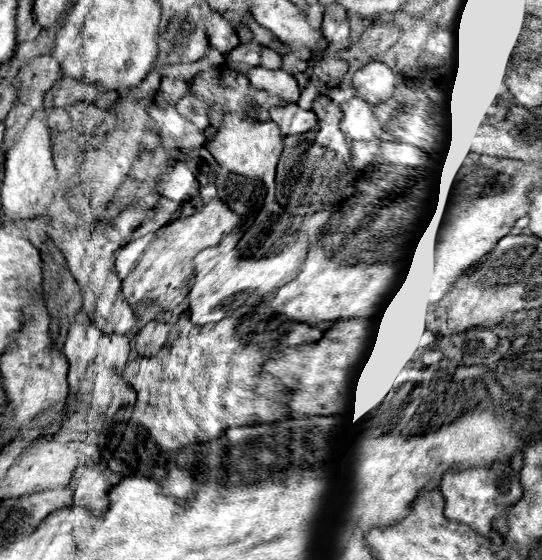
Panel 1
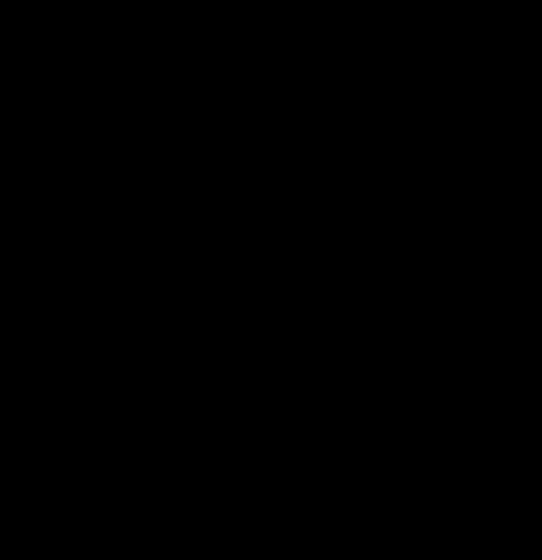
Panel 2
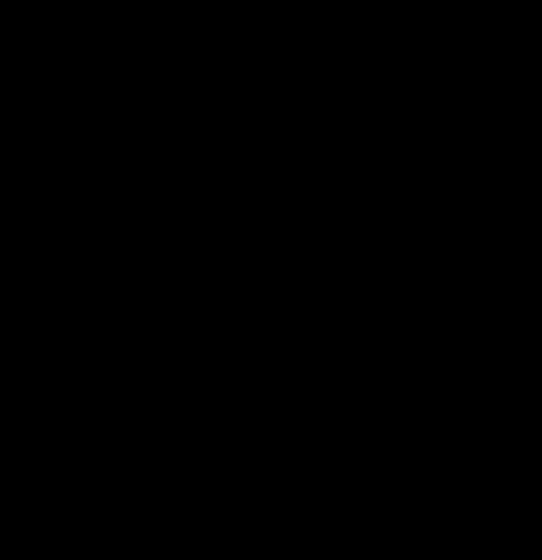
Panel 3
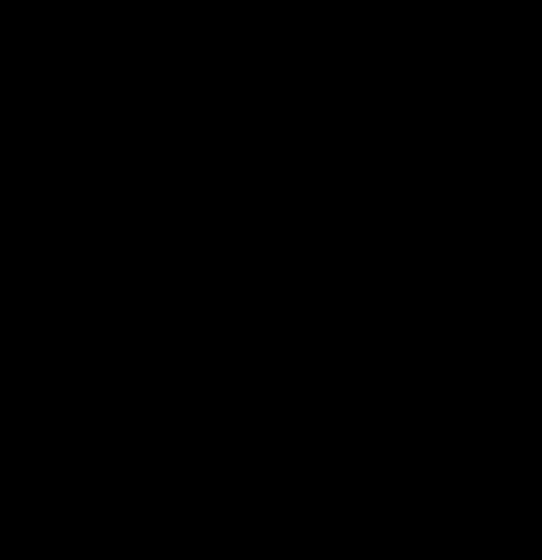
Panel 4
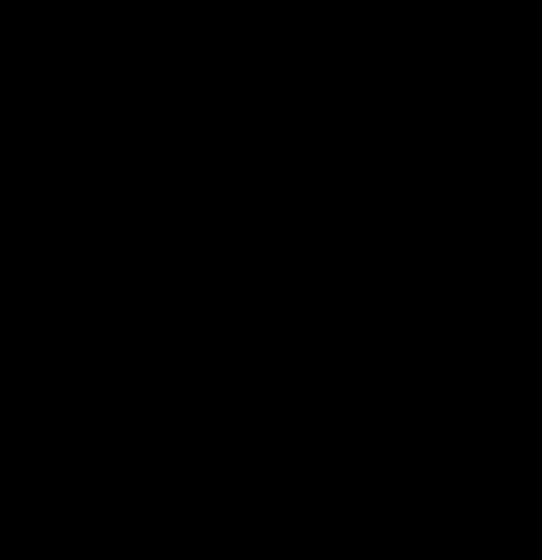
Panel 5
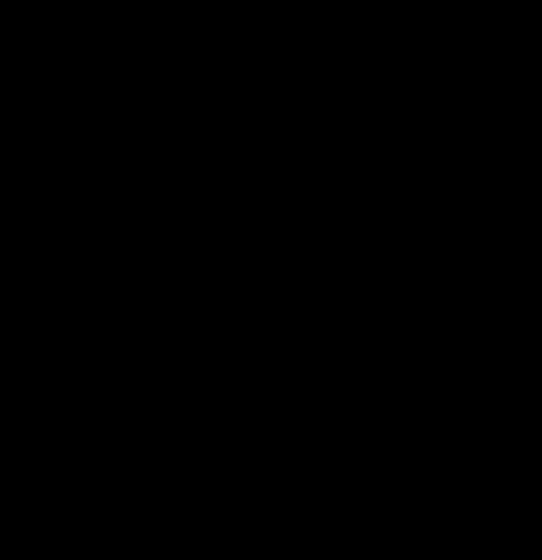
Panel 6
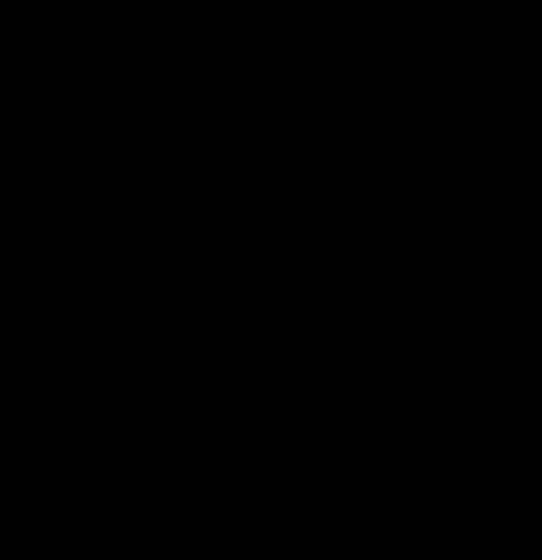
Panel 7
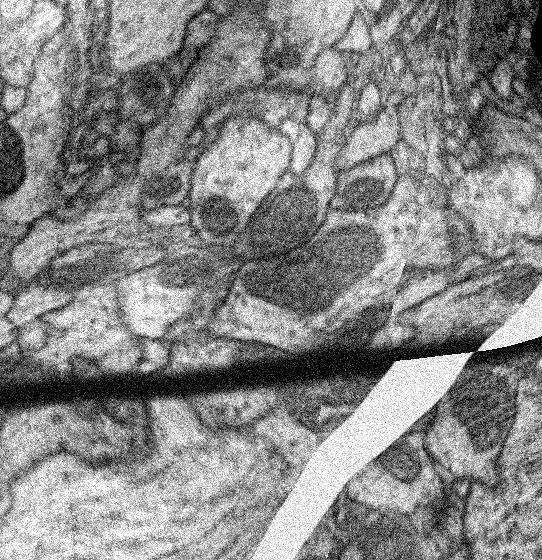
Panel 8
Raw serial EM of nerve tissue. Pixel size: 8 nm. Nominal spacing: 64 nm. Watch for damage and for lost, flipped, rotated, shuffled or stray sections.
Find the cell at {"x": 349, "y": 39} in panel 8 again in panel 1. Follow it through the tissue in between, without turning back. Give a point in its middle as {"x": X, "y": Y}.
{"x": 270, "y": 8}

